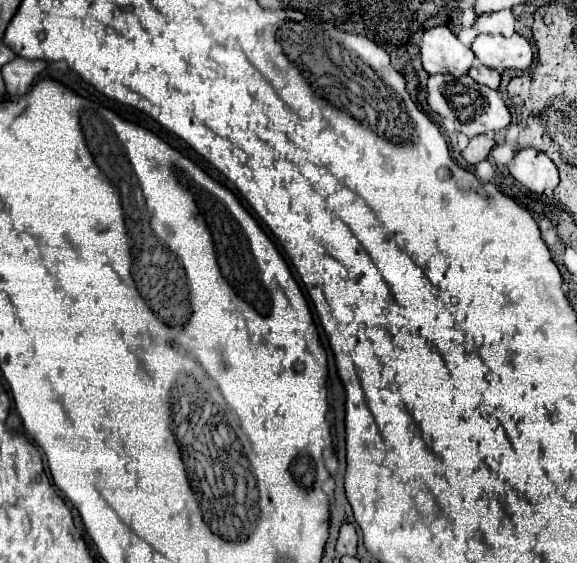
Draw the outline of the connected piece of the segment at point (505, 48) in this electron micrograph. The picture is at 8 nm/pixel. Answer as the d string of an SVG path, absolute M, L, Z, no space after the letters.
M518 33L512 37L504 35L478 35L474 45L474 55L478 61L490 69L504 71L504 69L528 69L534 61L532 45Z

